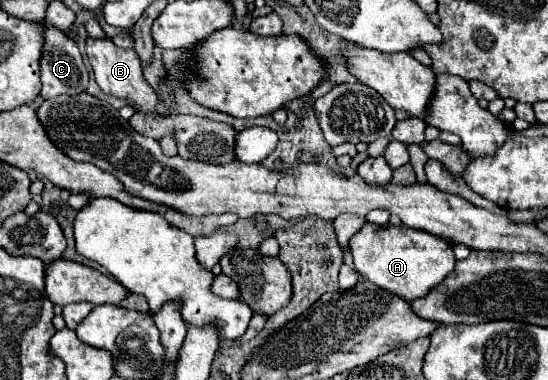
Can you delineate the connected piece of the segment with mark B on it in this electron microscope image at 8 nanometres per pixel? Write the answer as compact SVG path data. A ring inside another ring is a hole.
M89 37L87 39L87 57L89 57L89 63L93 67L97 85L101 87L103 93L125 99L127 105L131 105L137 113L147 113L147 115L157 113L159 99L157 99L153 87L145 81L141 59L139 59L139 55L135 51L115 47L111 43L111 39L93 39L93 37Z

